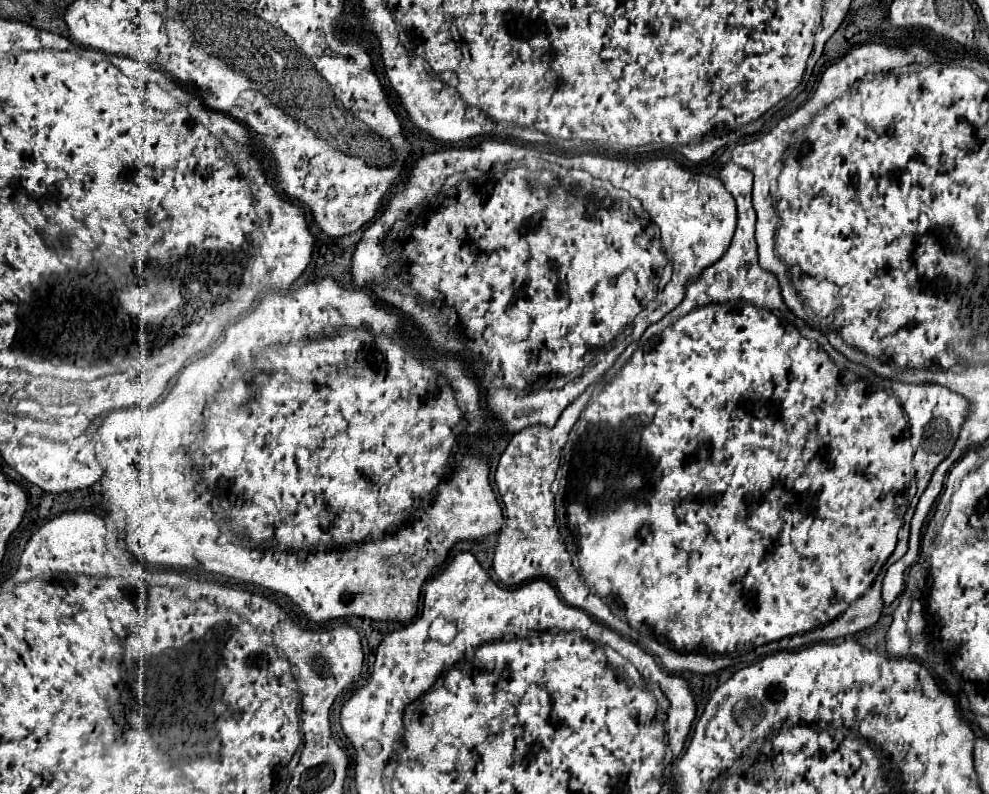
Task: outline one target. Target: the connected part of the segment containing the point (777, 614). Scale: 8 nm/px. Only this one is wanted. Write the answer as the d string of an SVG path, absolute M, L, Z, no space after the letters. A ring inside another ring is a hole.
M727 163L727 165L725 165L725 167L723 167L723 169L721 169L721 173L719 173L719 177L721 177L721 181L723 181L723 185L725 185L725 189L727 189L727 191L729 191L729 193L731 193L731 195L733 195L733 199L735 199L735 203L737 203L737 229L735 229L735 235L733 235L733 241L731 241L731 245L729 245L729 249L727 249L727 253L725 253L725 255L723 255L723 257L721 257L721 259L719 259L719 261L721 261L721 263L719 263L719 261L717 261L717 263L713 263L713 265L711 265L711 267L707 267L707 269L703 269L703 273L701 273L701 275L699 275L699 277L697 277L697 279L693 279L693 281L689 281L689 283L687 283L687 289L685 289L685 297L683 297L683 301L681 301L681 303L679 303L679 305L677 305L677 307L675 307L675 309L673 309L673 311L671 311L671 313L669 313L669 315L665 315L665 317L663 317L663 319L661 319L661 321L659 321L659 323L655 323L655 325L651 325L651 327L648 327L648 328L647 328L647 329L646 329L646 330L647 330L647 331L646 331L646 332L645 332L645 335L643 335L643 339L649 339L649 337L651 337L651 335L655 335L655 333L659 333L659 337L657 337L657 339L655 339L655 341L653 341L653 343L647 343L647 345L645 345L645 347L639 347L639 345L641 345L641 343L643 343L643 339L641 339L641 341L639 341L639 343L637 343L637 341L635 341L635 343L631 343L631 345L629 345L629 347L627 347L627 349L625 349L625 351L623 351L623 353L621 353L621 355L619 355L619 359L617 359L617 361L615 361L615 365L613 365L613 367L611 367L611 369L609 369L609 371L611 371L611 373L617 373L617 371L619 371L619 369L621 369L621 367L623 367L623 369L621 369L621 371L619 371L619 373L617 373L617 375L615 375L615 377L614 377L614 378L613 378L613 380L612 380L612 381L611 381L611 382L610 382L610 383L603 383L603 384L602 384L602 383L600 383L600 384L596 384L596 383L594 383L594 384L592 384L592 385L595 385L595 386L598 386L598 388L594 388L594 394L593 394L593 397L591 397L591 401L589 401L589 403L587 403L587 407L585 407L585 409L584 409L584 410L585 410L585 411L583 411L583 403L585 403L585 401L587 401L587 397L589 397L589 395L591 395L591 393L593 393L593 387L591 387L591 389L589 389L589 391L587 391L587 393L585 393L585 395L581 395L581 397L577 397L577 399L575 399L575 401L573 401L573 403L571 403L571 405L569 405L569 407L567 407L567 409L565 409L565 411L563 411L563 413L561 413L561 417L559 417L559 421L557 421L557 423L555 423L555 425L553 425L553 427L545 427L545 425L531 425L531 427L527 427L527 429L523 429L523 431L519 431L519 433L515 433L515 435L513 435L513 439L511 439L511 441L509 441L509 445L507 445L507 449L505 449L505 453L503 453L503 455L501 455L501 459L499 459L499 465L497 465L497 473L495 473L495 483L497 483L497 489L499 489L499 493L501 493L501 499L503 499L503 503L505 503L505 523L503 523L503 527L501 527L501 531L499 531L499 539L497 539L497 549L495 549L495 559L493 559L493 569L495 569L495 573L497 573L497 577L499 577L499 581L501 581L501 583L503 583L503 585L505 585L505 587L515 587L515 585L519 585L519 583L525 583L525 581L533 581L533 575L539 575L539 579L541 579L541 577L543 577L543 579L545 579L545 577L549 577L549 581L551 581L551 583L553 583L553 585L555 585L555 589L557 589L557 591L559 591L559 595L561 595L561 597L563 597L563 599L565 599L565 601L567 601L567 603L569 603L569 605L573 605L573 607L577 607L577 609L583 609L583 611L585 611L585 613L589 613L589 615L593 615L593 617L595 617L595 619L599 619L599 621L601 621L601 623L605 623L605 625L607 625L607 627L611 627L611 629L615 629L615 631L617 631L617 633L621 633L621 635L625 635L625 637L631 637L631 639L633 639L633 641L635 641L635 643L639 643L639 645L641 645L641 647L645 647L645 649L649 649L649 651L651 651L651 653L655 653L655 655L657 655L657 657L659 657L659 661L661 661L661 665L663 665L663 667L665 667L665 669L667 669L667 671L669 671L669 673L683 673L683 671L693 671L693 673L715 673L715 671L719 671L719 669L725 669L725 667L729 667L729 665L731 665L731 663L733 663L733 661L731 661L731 659L729 659L729 657L717 657L717 659L711 659L711 657L703 657L703 655L733 655L733 653L743 653L743 655L745 655L745 653L749 653L749 651L751 651L751 653L749 653L749 655L745 655L745 659L743 659L743 661L755 661L755 659L759 659L759 657L765 657L765 655L769 655L769 653L775 653L775 651L793 651L793 649L801 649L801 647L805 647L805 645L811 645L811 643L821 643L821 641L831 641L831 639L837 639L837 637L845 637L845 635L849 635L849 633L857 633L857 631L863 631L863 629L867 629L867 627L871 627L871 625L875 625L875 623L877 623L877 621L879 621L879 615L881 615L881 609L883 609L883 597L881 597L881 585L883 585L883 571L881 571L881 567L883 567L883 569L887 569L887 567L889 567L889 565L893 565L893 563L895 563L895 561L899 561L899 559L901 559L901 557L903 557L903 555L905 555L905 553L907 553L907 541L909 541L909 521L911 521L911 517L913 517L913 513L915 513L915 505L917 505L917 501L919 501L919 497L921 497L921 495L923 495L923 491L925 491L925 489L927 489L927 485L929 485L929 481L931 481L931 475L933 475L933 471L935 471L935 469L937 469L937 465L939 465L939 463L941 463L941 461L945 461L945 459L947 459L947 457L949 457L949 453L951 453L951 451L953 451L953 447L955 447L955 443L957 443L957 439L959 439L959 433L961 433L961 427L963 427L963 423L965 423L965 419L967 419L967 413L969 413L969 409L971 409L971 403L969 403L969 401L967 401L967 399L965 399L965 397L963 397L963 395L959 395L959 393L955 393L955 391L949 391L949 389L947 389L947 387L943 387L943 385L937 385L937 383L921 383L921 385L915 385L915 383L901 383L901 381L891 381L891 379L882 379L882 378L880 378L880 379L879 379L879 381L876 381L876 380L877 380L877 379L875 379L875 385L874 385L874 383L873 383L873 385L871 385L871 386L870 386L870 387L868 387L868 389L867 389L867 391L863 391L863 389L865 389L865 387L847 387L847 385L843 385L843 381L841 381L841 371L839 371L839 367L843 367L843 369L848 369L848 370L851 370L851 371L855 371L855 373L859 373L859 375L861 375L861 377L871 377L871 375L873 375L873 371L871 371L871 369L867 369L867 367L863 367L863 365L857 365L857 363L851 363L851 361L847 361L847 359L845 359L845 357L843 357L843 355L841 355L841 353L839 353L839 351L837 351L837 349L833 349L833 347L831 347L831 343L829 343L829 341L827 341L827 337L825 337L825 335L823 335L823 333L821 333L821 331L815 331L815 333L809 333L809 337L811 337L811 339L815 339L815 341L817 341L817 343L815 343L815 341L811 341L811 339L807 339L807 337L805 337L805 335L801 335L801 333L799 333L799 329L797 329L797 327L795 327L795 325L789 325L789 323L785 323L785 321L781 321L781 319L779 319L779 317L777 317L777 315L775 315L775 313L771 313L771 311L767 311L767 309L781 309L781 305L779 305L779 301L783 301L783 297L781 297L781 289L779 289L779 283L777 283L777 277L775 277L775 275L773 275L773 273L767 273L767 271L763 271L763 269L761 269L761 265L759 265L759 263L757 263L757 243L755 243L755 211L753 211L753 205L751 205L751 185L753 185L753 175L751 175L751 173L749 173L749 171L747 171L747 169L743 169L743 167L739 167L739 165L735 165L735 163ZM631 473L637 473L637 475L639 475L639 477L641 477L641 479L643 479L643 485L641 485L641 489L627 489L627 485L625 485L625 479L627 479L627 477L629 477L629 475L631 475ZM915 473L917 473L917 477L919 477L919 489L917 489L917 495L915 495L915 497L913 497L913 501L911 501L911 505L909 505L909 509L907 509L907 489L909 489L909 485L911 485L911 481L913 481L913 479L915 479ZM803 475L807 475L807 489L803 489L803 493L797 493L797 491L795 491L795 485L793 485L793 481L795 481L795 479L799 479L799 477L803 477ZM555 509L557 509L557 527L559 527L559 529L561 529L561 531L563 531L563 535L567 535L567 533L565 533L565 531L569 531L569 535L575 535L575 545L577 545L577 565L579 565L579 571L581 571L581 575L583 575L583 579L585 579L585 583L587 583L587 585L589 585L589 587L591 587L591 589L595 589L595 593L597 593L597 595L599 595L599 597L601 597L601 601L599 601L599 597L595 597L595 595L593 595L593 593L589 593L589 589L587 589L587 585L585 585L585 583L583 583L583 579L581 579L581 577L579 577L579 571L577 571L577 569L575 569L575 567L573 567L573 565L571 565L571 557L569 557L569 553L567 553L567 549L565 549L565 543L563 543L563 537L561 537L561 535L559 535L559 531L557 531L557 527L555 527ZM619 601L621 601L621 611L623 611L623 613L625 613L625 619L627 619L627 623L629 623L629 625L631 625L631 627L633 627L633 629L637 629L637 631L639 631L639 633L645 633L645 635L653 635L653 637L655 637L655 639L659 639L659 641L665 641L665 643L669 643L669 645L665 645L665 643L657 643L657 641L655 641L655 639L649 639L649 637L643 637L643 635L639 635L639 633L635 633L635 631L633 631L633 629L631 629L631 627L629 627L629 625L627 625L627 623L625 623L625 621L621 621L621 619L619 619L619 617L615 617L615 615L619 615Z

